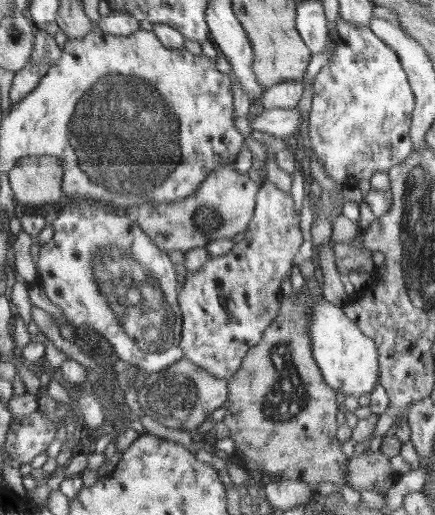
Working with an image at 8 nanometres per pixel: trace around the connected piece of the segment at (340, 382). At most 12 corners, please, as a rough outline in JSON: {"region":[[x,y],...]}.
{"region":[[314,305],[310,334],[325,379],[370,395],[380,349],[346,310]]}

